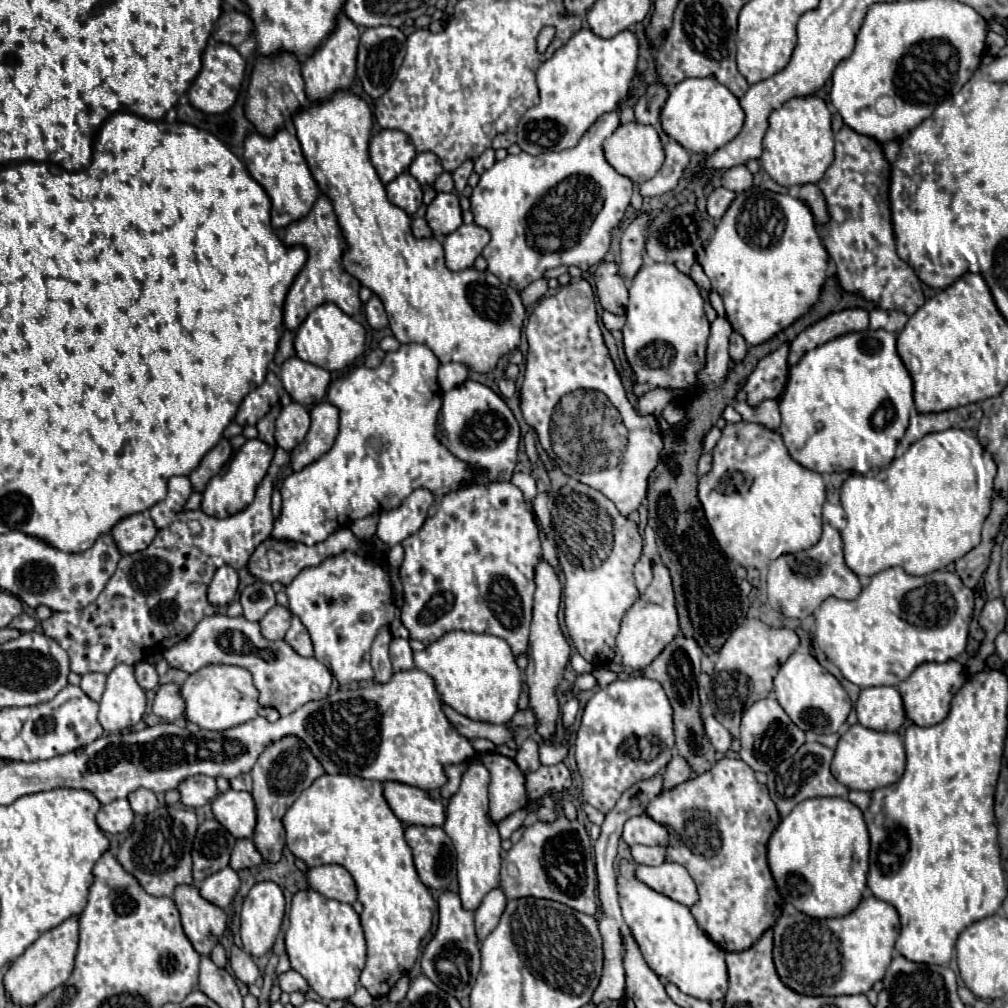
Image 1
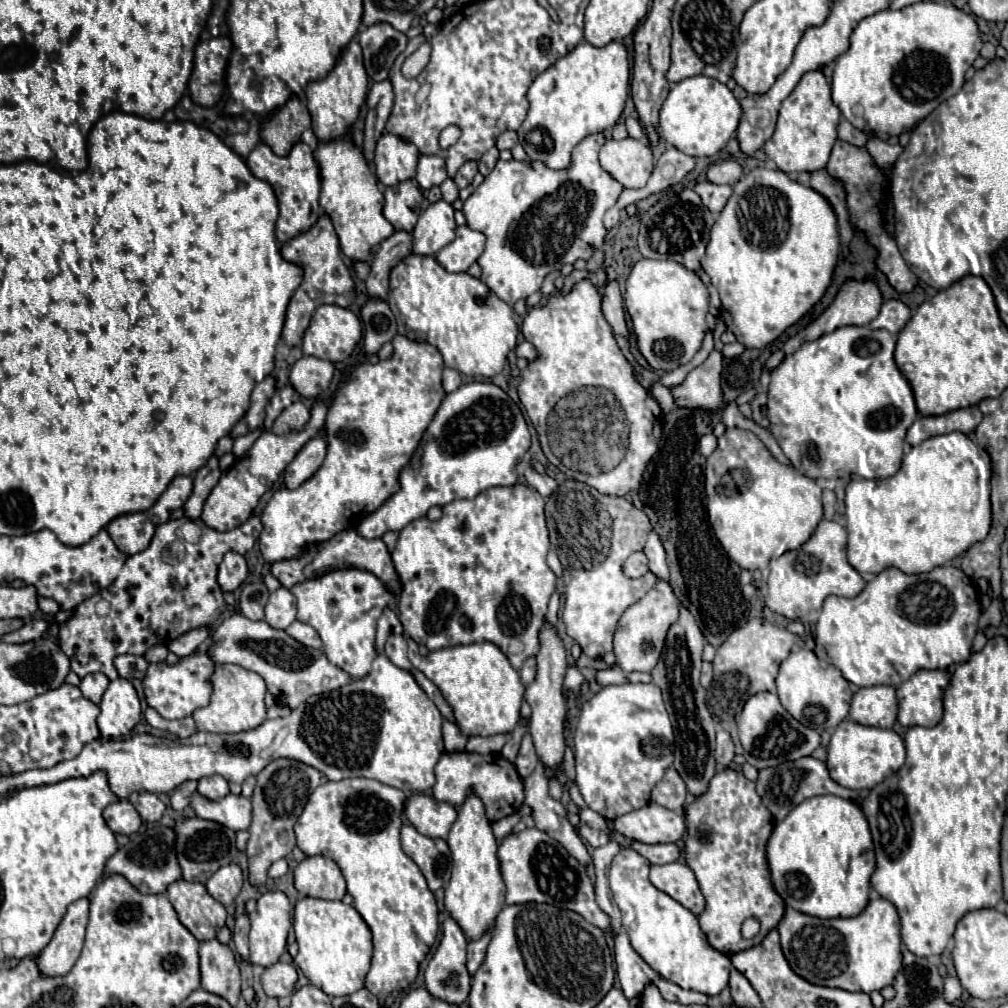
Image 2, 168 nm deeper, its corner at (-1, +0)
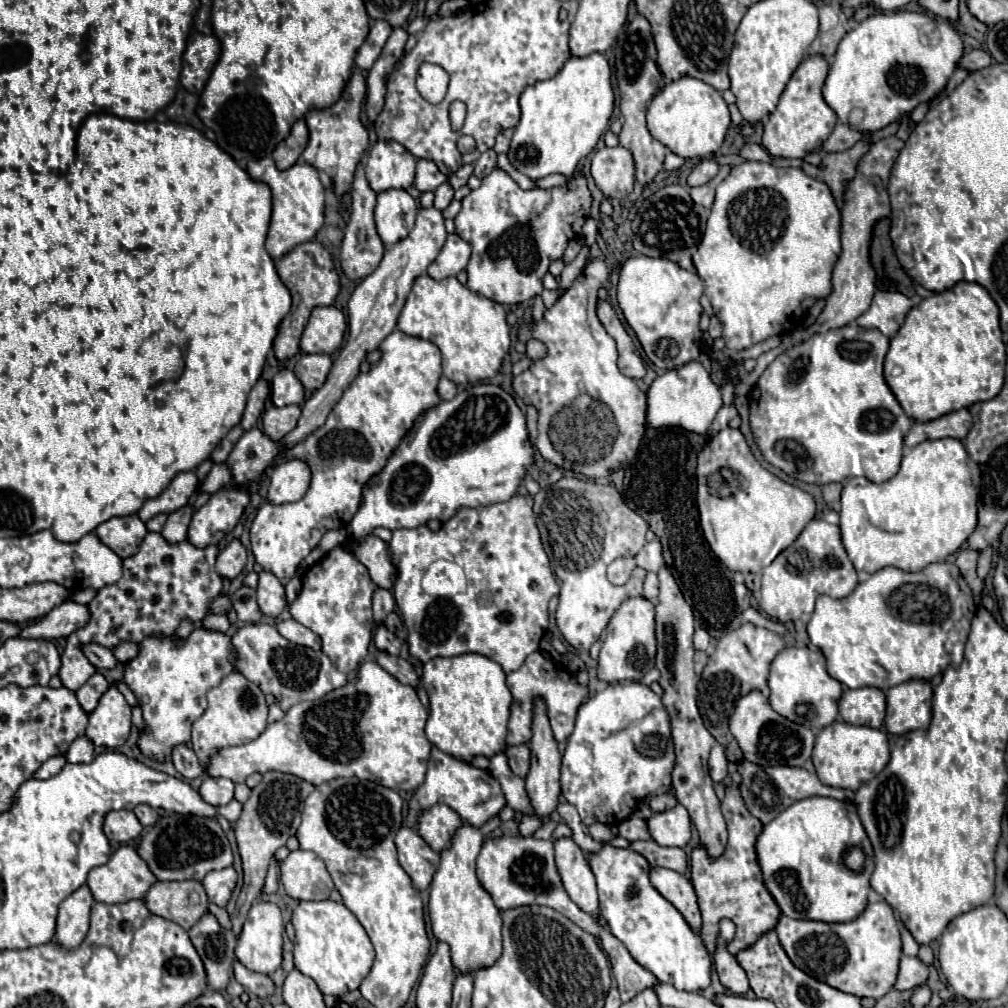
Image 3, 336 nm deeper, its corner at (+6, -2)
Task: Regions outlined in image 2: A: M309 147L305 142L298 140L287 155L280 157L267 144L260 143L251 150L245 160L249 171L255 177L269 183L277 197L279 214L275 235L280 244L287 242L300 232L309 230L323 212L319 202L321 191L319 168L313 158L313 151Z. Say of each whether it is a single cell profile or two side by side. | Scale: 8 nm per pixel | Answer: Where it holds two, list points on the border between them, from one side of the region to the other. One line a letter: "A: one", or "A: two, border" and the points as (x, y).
A: one

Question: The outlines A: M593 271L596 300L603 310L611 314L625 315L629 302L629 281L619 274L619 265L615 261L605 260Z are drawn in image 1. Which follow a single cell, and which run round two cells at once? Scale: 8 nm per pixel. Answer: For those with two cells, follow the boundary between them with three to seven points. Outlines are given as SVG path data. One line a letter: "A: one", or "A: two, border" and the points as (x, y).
A: one

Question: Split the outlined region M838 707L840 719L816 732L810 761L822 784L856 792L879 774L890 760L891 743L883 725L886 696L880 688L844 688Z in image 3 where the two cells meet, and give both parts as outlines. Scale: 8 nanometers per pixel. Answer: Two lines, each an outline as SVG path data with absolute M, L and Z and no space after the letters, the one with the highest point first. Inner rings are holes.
M844 688L838 707L840 720L852 725L884 730L886 696L880 688Z
M838 719L816 732L810 761L822 784L856 792L888 764L891 756L890 746L885 730L852 725Z

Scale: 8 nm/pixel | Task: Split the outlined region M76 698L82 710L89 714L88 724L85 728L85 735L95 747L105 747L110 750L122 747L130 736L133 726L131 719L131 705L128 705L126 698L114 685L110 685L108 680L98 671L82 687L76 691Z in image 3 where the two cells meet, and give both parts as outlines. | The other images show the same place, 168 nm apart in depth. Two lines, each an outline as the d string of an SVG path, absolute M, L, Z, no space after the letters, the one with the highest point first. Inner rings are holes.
M98 671L82 687L76 691L76 698L82 710L90 714L98 706L98 702L110 688L108 680Z
M114 685L101 696L98 706L88 716L85 735L95 747L110 750L122 747L130 736L133 726L131 705Z

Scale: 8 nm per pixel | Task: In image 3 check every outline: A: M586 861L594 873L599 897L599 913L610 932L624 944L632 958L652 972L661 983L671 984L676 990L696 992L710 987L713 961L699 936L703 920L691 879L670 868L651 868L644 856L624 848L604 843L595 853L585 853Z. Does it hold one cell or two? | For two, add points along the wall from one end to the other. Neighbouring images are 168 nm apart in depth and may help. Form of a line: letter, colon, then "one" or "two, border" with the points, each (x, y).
A: two, border (651, 868), (648, 875), (649, 881), (698, 934)

